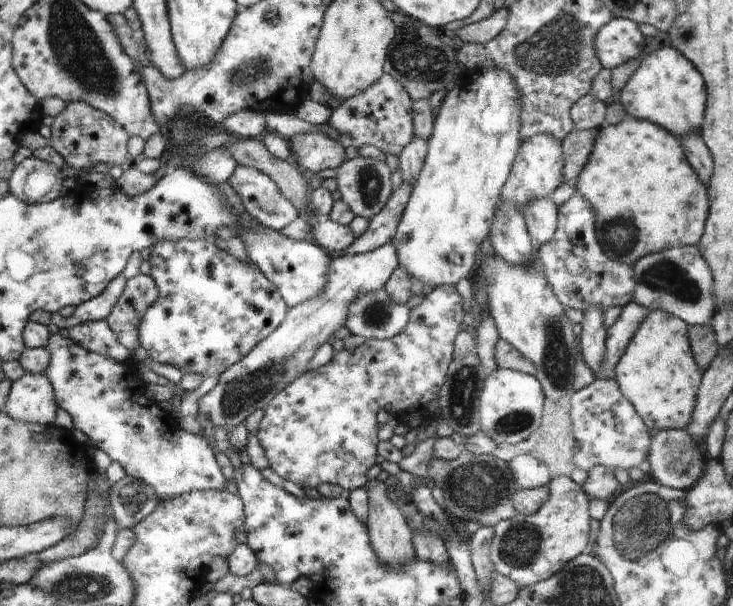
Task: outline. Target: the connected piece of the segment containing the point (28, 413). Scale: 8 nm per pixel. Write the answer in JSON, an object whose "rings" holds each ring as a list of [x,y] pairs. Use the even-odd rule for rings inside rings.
{"rings":[[[25,373],[12,381],[2,412],[10,418],[34,424],[54,425],[56,403],[46,374]]]}

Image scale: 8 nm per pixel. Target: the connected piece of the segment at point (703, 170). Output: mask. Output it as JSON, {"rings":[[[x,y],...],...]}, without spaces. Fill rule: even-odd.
{"rings":[[[688,134],[679,138],[690,166],[696,170],[698,180],[707,185],[713,173],[713,160],[701,134]]]}

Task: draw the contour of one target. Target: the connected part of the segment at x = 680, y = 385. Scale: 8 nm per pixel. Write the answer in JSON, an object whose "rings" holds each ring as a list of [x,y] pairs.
{"rings":[[[652,309],[615,366],[620,392],[649,429],[685,429],[692,420],[703,373],[694,362],[688,330],[684,320],[665,310]]]}

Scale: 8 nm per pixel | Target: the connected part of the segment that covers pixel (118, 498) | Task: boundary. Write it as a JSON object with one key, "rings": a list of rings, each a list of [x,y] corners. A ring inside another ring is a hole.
{"rings":[[[125,475],[114,483],[110,495],[111,511],[117,530],[134,528],[138,522],[142,522],[156,510],[158,503],[152,487]]]}

